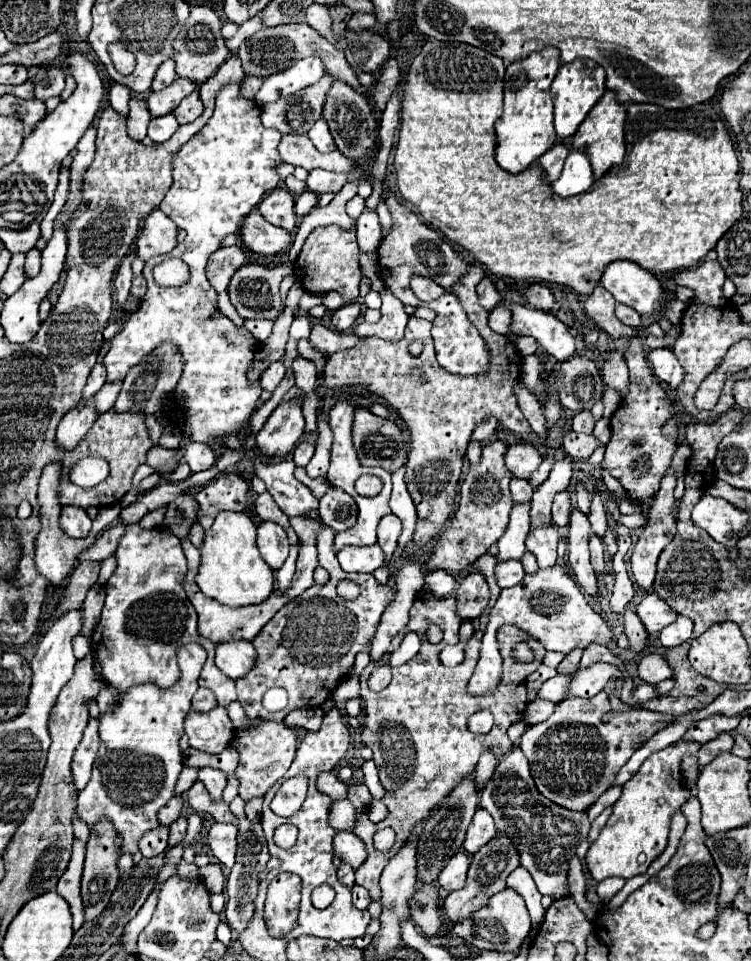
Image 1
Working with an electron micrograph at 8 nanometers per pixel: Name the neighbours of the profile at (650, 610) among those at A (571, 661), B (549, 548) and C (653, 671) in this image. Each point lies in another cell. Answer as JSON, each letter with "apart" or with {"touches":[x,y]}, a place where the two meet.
{"A":"apart","B":"apart","C":"apart"}

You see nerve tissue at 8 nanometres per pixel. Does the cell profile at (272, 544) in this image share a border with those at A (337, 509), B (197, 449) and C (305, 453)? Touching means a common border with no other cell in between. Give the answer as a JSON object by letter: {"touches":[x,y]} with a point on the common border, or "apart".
{"A":"apart","B":"apart","C":"apart"}

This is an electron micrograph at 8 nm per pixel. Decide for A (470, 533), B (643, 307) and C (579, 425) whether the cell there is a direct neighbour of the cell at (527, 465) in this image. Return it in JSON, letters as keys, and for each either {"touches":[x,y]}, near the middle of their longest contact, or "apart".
{"A":{"touches":[505,462]},"B":"apart","C":"apart"}

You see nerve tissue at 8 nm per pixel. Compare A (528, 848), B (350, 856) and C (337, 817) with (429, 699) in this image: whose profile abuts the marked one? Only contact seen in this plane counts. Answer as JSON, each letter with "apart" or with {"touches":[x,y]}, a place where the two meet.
{"A":{"touches":[507,752]},"B":{"touches":[364,846]},"C":{"touches":[354,811]}}

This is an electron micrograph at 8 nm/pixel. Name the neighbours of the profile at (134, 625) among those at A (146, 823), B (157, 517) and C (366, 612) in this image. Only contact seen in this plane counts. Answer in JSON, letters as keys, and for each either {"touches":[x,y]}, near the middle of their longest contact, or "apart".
{"A":{"touches":[179,672]},"B":{"touches":[149,528]},"C":{"touches":[235,690]}}

